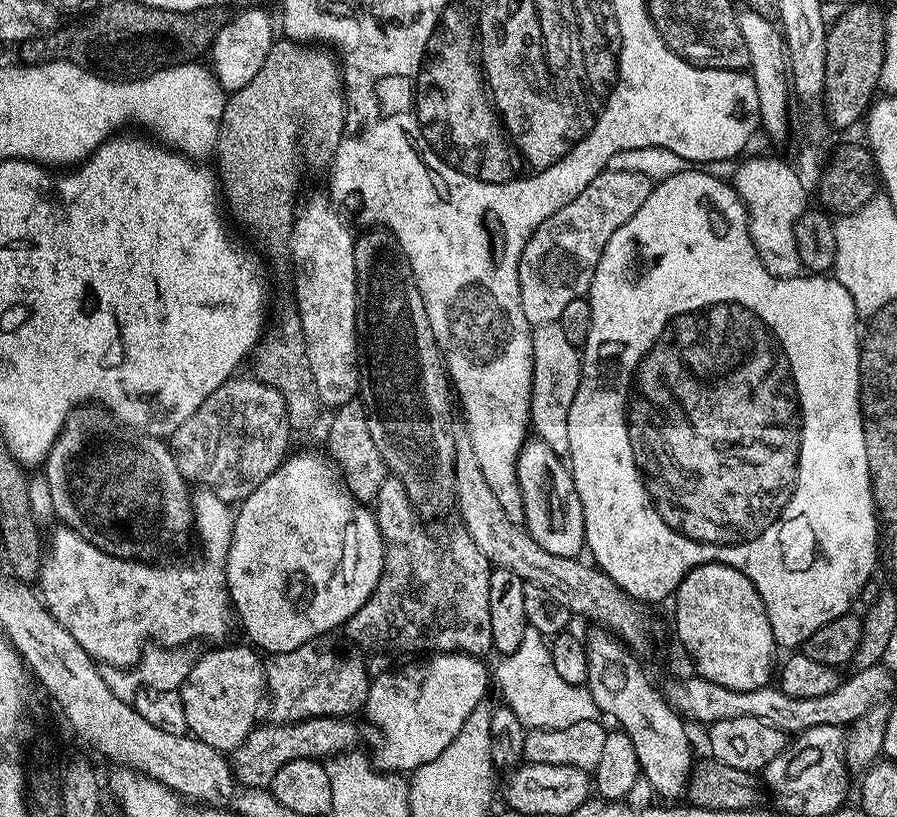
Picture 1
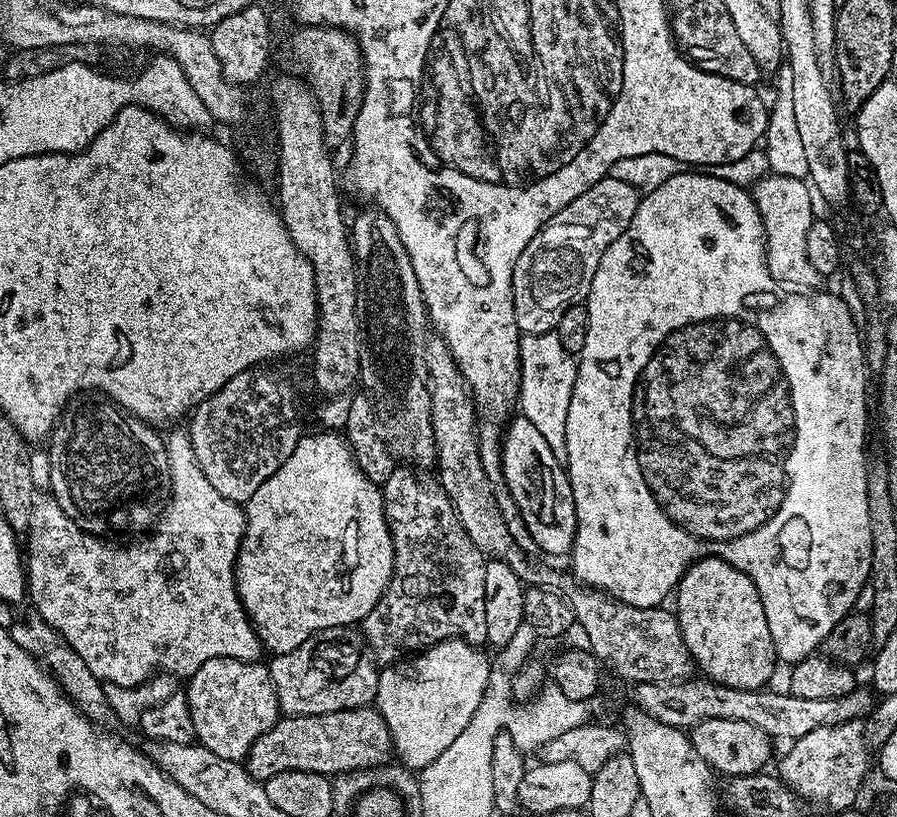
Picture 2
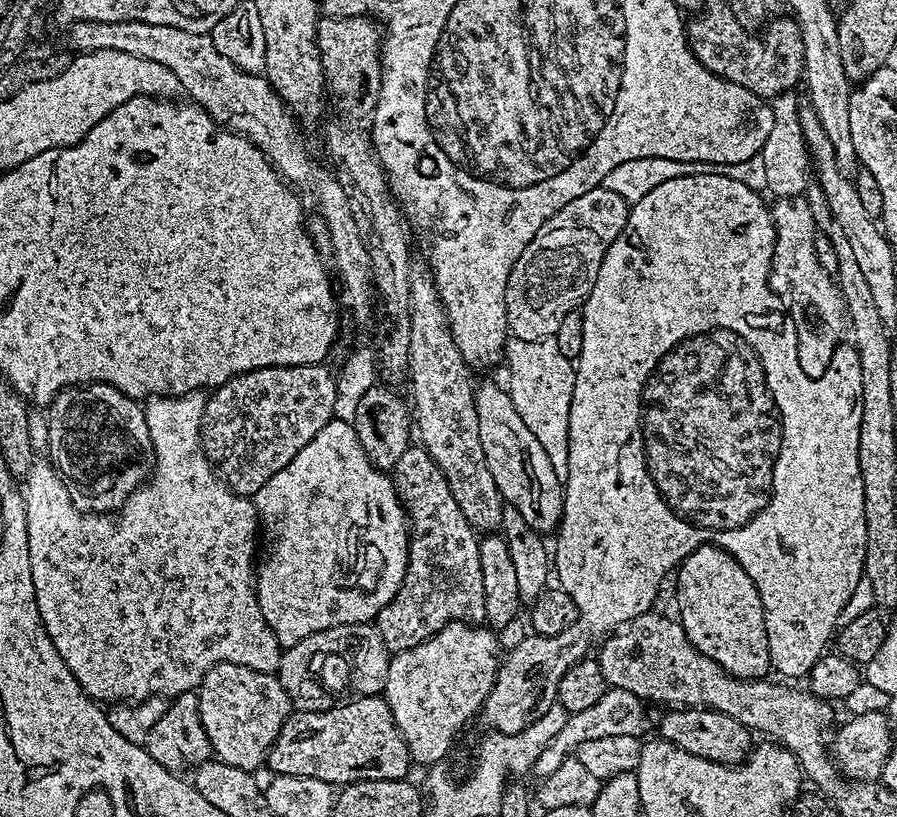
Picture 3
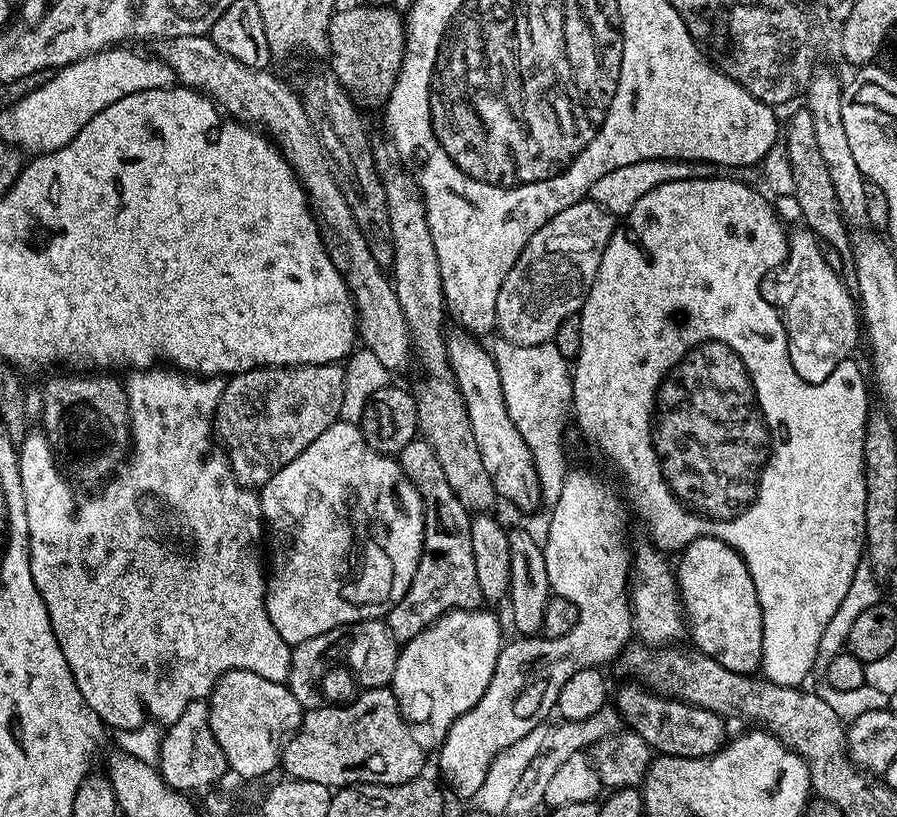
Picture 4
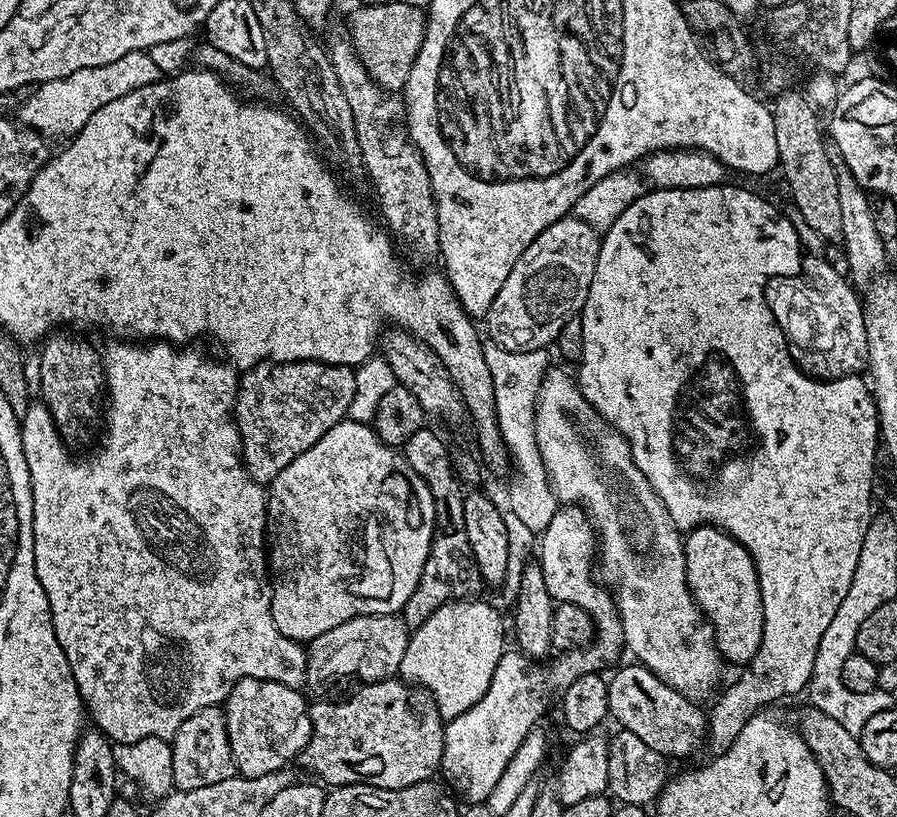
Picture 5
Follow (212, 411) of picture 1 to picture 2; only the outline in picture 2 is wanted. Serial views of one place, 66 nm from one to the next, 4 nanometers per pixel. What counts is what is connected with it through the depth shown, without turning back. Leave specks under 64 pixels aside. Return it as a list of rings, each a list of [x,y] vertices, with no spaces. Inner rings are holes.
[[[255,368],[236,374],[214,394],[197,404],[191,413],[186,431],[191,438],[195,460],[199,468],[210,479],[211,486],[227,500],[245,504],[254,491],[270,478],[271,474],[281,468],[300,441],[300,412],[293,386],[265,369]]]

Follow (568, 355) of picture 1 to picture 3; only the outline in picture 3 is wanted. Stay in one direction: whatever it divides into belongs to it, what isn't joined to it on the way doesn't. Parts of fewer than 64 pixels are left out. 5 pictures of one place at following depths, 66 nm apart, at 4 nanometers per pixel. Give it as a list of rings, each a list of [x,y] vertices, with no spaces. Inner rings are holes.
[[[547,336],[541,340],[509,339],[504,346],[503,363],[508,364],[506,391],[514,402],[514,410],[526,422],[530,434],[538,438],[554,474],[560,481],[568,479],[568,431],[570,430],[570,402],[574,394],[576,370],[573,361],[558,350],[555,338]]]

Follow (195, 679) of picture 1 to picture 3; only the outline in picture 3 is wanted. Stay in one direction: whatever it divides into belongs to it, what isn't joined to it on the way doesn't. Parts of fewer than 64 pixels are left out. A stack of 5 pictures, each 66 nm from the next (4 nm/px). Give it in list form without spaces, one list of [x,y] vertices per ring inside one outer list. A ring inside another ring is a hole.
[[[219,664],[204,675],[198,689],[198,714],[202,718],[202,730],[210,740],[215,759],[226,766],[234,766],[243,772],[255,773],[256,767],[263,765],[268,758],[268,751],[278,738],[282,726],[287,722],[293,706],[279,679],[273,673],[250,670],[237,664]]]

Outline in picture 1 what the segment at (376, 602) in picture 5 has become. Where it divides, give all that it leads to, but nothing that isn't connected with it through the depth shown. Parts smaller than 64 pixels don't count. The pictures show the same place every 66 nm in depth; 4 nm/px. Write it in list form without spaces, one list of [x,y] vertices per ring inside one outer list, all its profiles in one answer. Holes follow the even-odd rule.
[[[310,451],[314,452],[300,452],[297,456],[295,454],[289,455],[280,468],[274,470],[252,494],[238,504],[234,512],[236,521],[234,522],[234,534],[230,542],[230,554],[226,566],[228,593],[232,599],[234,616],[239,627],[240,624],[244,627],[245,634],[253,640],[249,641],[264,654],[298,650],[298,646],[302,646],[314,638],[335,633],[339,629],[336,628],[339,624],[340,627],[347,625],[348,619],[354,614],[358,614],[358,610],[362,610],[362,606],[370,598],[370,594],[374,594],[380,576],[384,573],[384,539],[376,524],[375,511],[367,503],[357,500],[349,492],[339,467],[323,451]]]

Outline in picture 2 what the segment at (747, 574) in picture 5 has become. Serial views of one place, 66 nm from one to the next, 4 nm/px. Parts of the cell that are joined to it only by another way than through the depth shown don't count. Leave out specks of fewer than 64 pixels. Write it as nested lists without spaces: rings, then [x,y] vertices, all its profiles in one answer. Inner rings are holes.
[[[708,556],[705,560],[697,560],[696,563],[684,572],[684,577],[674,589],[674,615],[680,624],[682,638],[688,647],[688,654],[692,657],[695,667],[701,668],[703,675],[715,684],[730,686],[738,690],[763,689],[772,680],[776,672],[778,657],[774,650],[774,638],[770,638],[770,626],[766,626],[766,610],[762,610],[762,598],[742,574],[734,566],[730,566],[725,560],[719,560],[717,556]]]

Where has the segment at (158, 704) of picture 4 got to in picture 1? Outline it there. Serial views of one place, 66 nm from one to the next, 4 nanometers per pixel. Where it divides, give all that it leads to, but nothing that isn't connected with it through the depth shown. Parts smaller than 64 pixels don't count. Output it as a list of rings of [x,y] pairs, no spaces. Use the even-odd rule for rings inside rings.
[[[212,491],[198,492],[192,496],[192,514],[195,531],[204,535],[204,556],[197,560],[184,560],[181,564],[123,560],[98,550],[98,546],[86,542],[82,534],[63,526],[56,528],[58,530],[49,544],[47,541],[40,561],[38,595],[51,616],[66,626],[70,634],[74,634],[74,642],[78,642],[78,646],[82,646],[82,650],[86,650],[86,654],[90,654],[101,665],[131,670],[140,663],[140,657],[150,642],[176,650],[203,636],[208,640],[216,640],[212,642],[224,642],[231,634],[232,624],[234,628],[234,609],[228,593],[226,566],[236,521],[234,508]]]

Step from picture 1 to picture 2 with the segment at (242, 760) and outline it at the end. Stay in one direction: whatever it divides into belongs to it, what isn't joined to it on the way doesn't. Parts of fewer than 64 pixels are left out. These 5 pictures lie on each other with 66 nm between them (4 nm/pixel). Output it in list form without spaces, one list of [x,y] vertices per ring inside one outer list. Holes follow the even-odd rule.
[[[375,707],[338,710],[334,714],[317,716],[284,716],[277,720],[262,738],[248,751],[246,767],[253,778],[266,781],[274,774],[302,770],[329,778],[343,772],[357,772],[363,768],[378,768],[393,759],[392,735]]]

